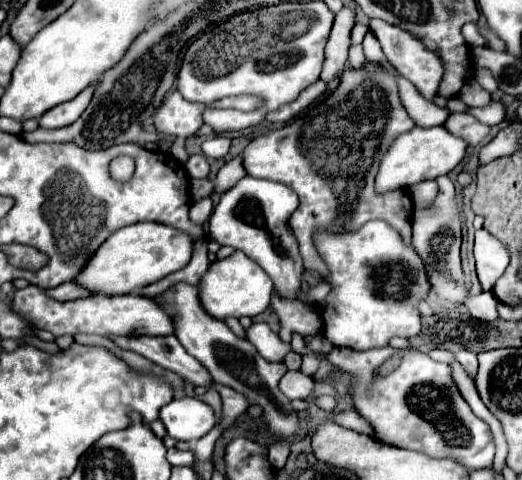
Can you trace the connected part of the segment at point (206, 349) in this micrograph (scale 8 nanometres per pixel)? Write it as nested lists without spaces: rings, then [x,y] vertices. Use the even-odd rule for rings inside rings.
[[[178,282],[166,292],[154,296],[154,300],[172,318],[174,336],[180,340],[180,344],[186,348],[188,354],[198,358],[208,368],[214,382],[230,386],[236,392],[242,392],[250,400],[250,404],[258,404],[264,408],[264,420],[274,440],[290,438],[296,434],[298,430],[296,410],[290,408],[290,400],[278,390],[278,380],[286,374],[284,364],[266,362],[248,340],[236,338],[224,322],[208,316],[204,308],[200,306],[198,288],[192,284]]]

